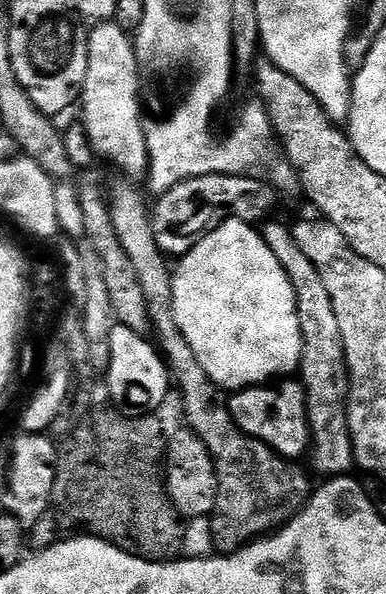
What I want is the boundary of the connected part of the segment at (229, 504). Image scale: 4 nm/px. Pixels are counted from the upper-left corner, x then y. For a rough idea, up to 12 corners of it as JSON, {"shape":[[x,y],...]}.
{"shape":[[124,177],[110,221],[146,293],[187,430],[218,477],[220,553],[279,531],[308,475],[244,434],[172,304],[174,271],[150,203]]}

